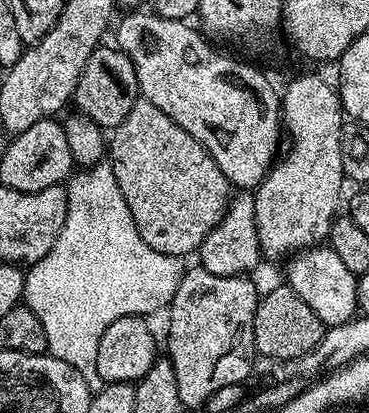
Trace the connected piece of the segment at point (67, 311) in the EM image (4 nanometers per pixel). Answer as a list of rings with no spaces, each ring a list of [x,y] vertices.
[[[103,160],[95,166],[79,169],[69,179],[66,195],[68,212],[64,228],[60,236],[56,236],[56,244],[52,244],[48,256],[25,271],[24,302],[32,312],[36,312],[40,324],[44,324],[50,355],[64,360],[64,364],[80,372],[90,391],[97,392],[104,385],[96,368],[96,348],[100,348],[100,336],[104,336],[104,328],[108,328],[112,320],[120,320],[120,316],[150,316],[153,310],[165,311],[174,299],[184,266],[178,263],[181,261],[175,255],[156,252],[156,248],[148,248],[148,244],[144,244],[144,236],[140,236],[132,220],[132,212],[128,212],[124,192],[120,192],[120,184],[116,184],[109,161]]]

